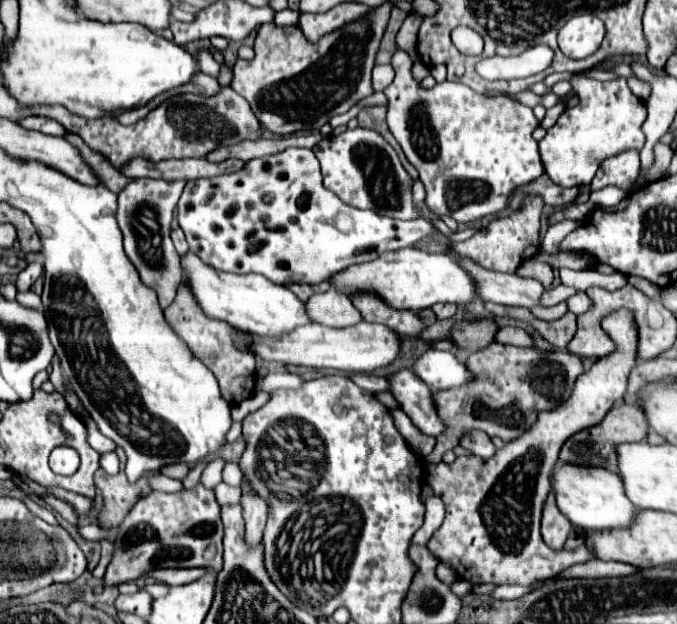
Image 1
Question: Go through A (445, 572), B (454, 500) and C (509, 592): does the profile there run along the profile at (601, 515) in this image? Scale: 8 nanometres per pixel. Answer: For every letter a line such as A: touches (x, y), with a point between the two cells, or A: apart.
A: apart
B: touches (552, 476)
C: apart

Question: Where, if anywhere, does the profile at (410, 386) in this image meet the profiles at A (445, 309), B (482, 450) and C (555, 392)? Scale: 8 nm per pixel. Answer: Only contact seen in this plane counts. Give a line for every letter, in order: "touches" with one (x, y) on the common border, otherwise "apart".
A: apart
B: apart
C: touches (438, 415)

